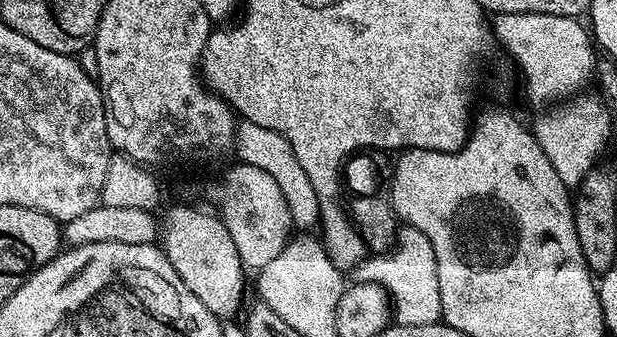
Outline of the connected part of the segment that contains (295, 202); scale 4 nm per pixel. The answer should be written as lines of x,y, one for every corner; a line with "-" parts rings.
245,121
239,122
234,128
233,154
239,160
256,169
262,169
276,183
280,193
284,193
284,201
288,205
288,213
292,217
294,227
314,227
320,223
318,198
312,189
312,181
304,169
300,169
300,161
296,161
296,153
292,153
292,145
280,133
272,129
264,129
264,125
256,125

